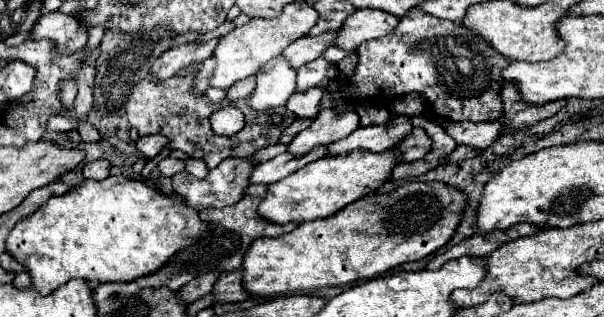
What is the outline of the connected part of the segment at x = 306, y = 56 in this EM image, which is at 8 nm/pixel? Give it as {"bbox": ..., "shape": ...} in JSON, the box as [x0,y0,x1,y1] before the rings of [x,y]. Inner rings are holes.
{"bbox":[283,32,337,68],"shape":[[[323,32],[319,36],[299,38],[289,48],[283,50],[283,58],[287,58],[293,68],[299,68],[299,66],[319,58],[329,46],[333,46],[335,38],[337,38],[337,32]]]}

